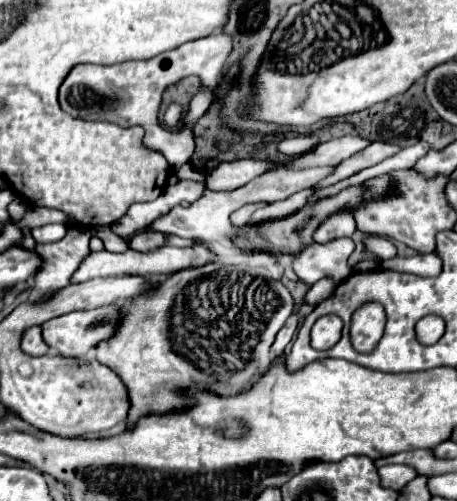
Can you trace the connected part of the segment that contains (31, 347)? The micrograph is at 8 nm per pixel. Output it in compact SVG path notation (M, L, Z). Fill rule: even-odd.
M39 326L29 328L29 330L23 334L21 348L23 348L27 354L31 354L31 356L43 356L43 354L49 352L49 346L45 344L45 340L43 340L43 336L41 336Z

